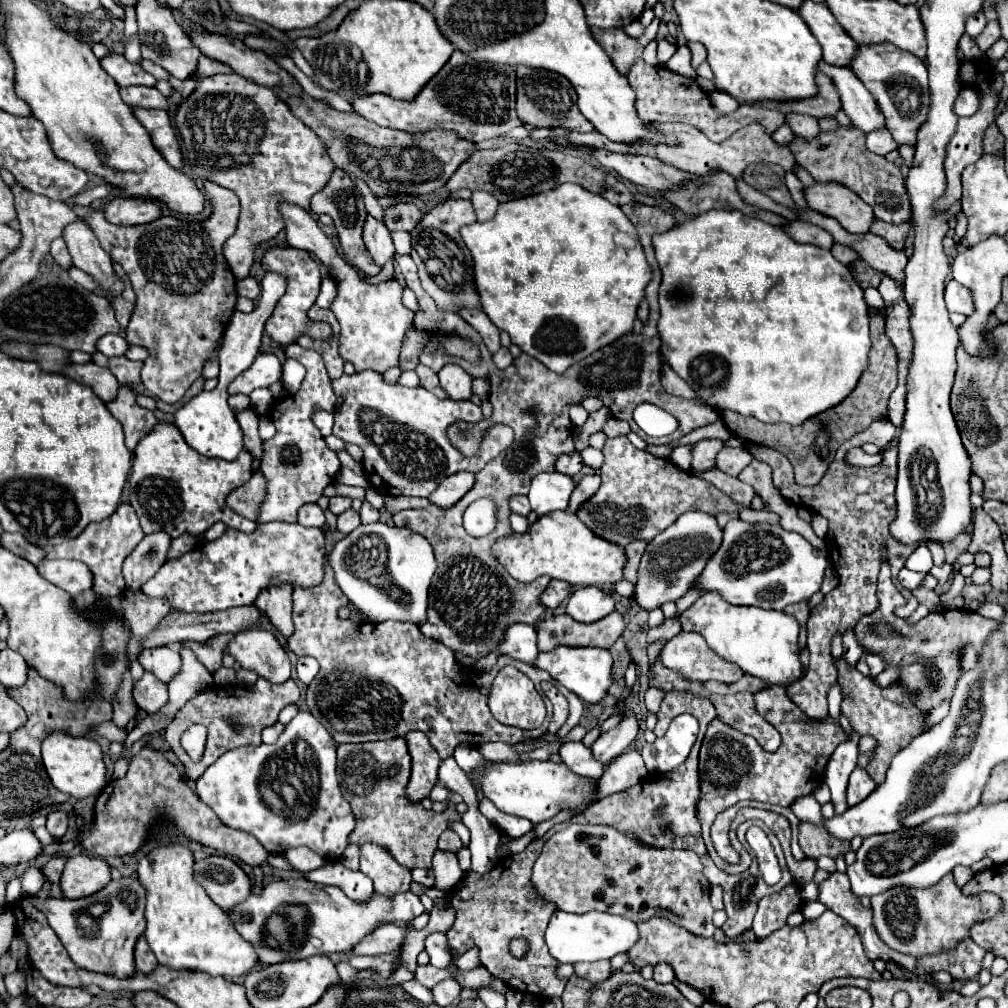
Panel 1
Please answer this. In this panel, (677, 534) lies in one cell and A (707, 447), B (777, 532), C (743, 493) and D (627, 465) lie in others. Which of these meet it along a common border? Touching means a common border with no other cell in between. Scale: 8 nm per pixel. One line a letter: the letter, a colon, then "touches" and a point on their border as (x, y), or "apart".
A: apart
B: touches (709, 558)
C: apart
D: touches (679, 516)

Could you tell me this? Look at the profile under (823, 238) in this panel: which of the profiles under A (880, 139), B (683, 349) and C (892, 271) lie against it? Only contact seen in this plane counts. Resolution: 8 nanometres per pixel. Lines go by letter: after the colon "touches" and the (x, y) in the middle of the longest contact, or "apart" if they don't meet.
A: apart
B: touches (804, 243)
C: touches (820, 227)

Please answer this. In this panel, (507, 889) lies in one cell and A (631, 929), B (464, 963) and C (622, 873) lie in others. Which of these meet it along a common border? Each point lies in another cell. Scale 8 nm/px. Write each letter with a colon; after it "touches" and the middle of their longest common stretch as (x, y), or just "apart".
A: touches (546, 942)
B: touches (468, 950)
C: touches (534, 864)

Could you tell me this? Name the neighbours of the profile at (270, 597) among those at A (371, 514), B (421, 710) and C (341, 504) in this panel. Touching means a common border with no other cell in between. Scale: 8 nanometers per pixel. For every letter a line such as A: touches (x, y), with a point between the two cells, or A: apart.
A: apart
B: touches (291, 614)
C: apart

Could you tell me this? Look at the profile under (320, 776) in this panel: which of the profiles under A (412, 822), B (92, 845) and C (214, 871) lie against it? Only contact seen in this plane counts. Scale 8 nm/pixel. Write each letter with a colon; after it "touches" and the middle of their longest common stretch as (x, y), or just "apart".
A: touches (343, 795)
B: touches (230, 826)
C: apart

